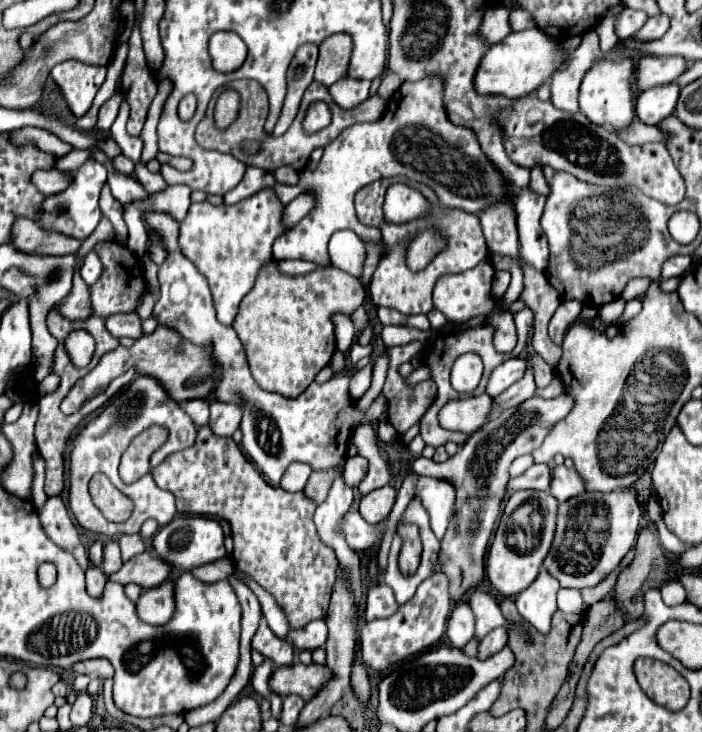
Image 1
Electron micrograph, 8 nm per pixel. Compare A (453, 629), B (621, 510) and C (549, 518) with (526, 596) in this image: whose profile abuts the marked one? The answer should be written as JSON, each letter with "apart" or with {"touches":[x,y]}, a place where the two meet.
{"A":"apart","B":{"touches":[552,576]},"C":{"touches":[530,584]}}

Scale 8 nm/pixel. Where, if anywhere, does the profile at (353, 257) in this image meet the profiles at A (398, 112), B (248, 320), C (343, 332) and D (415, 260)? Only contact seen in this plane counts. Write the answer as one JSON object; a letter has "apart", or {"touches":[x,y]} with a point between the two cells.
{"A":{"touches":[340,230]},"B":{"touches":[344,271]},"C":"apart","D":"apart"}

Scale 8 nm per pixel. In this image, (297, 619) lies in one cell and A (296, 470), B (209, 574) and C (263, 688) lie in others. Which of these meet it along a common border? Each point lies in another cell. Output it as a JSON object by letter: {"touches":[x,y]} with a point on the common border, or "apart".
{"A":{"touches":[289,490]},"B":{"touches":[232,562]},"C":"apart"}

